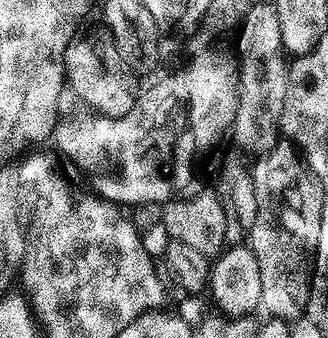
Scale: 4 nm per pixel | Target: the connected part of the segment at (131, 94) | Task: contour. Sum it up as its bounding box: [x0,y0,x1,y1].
[65,26,139,118]

